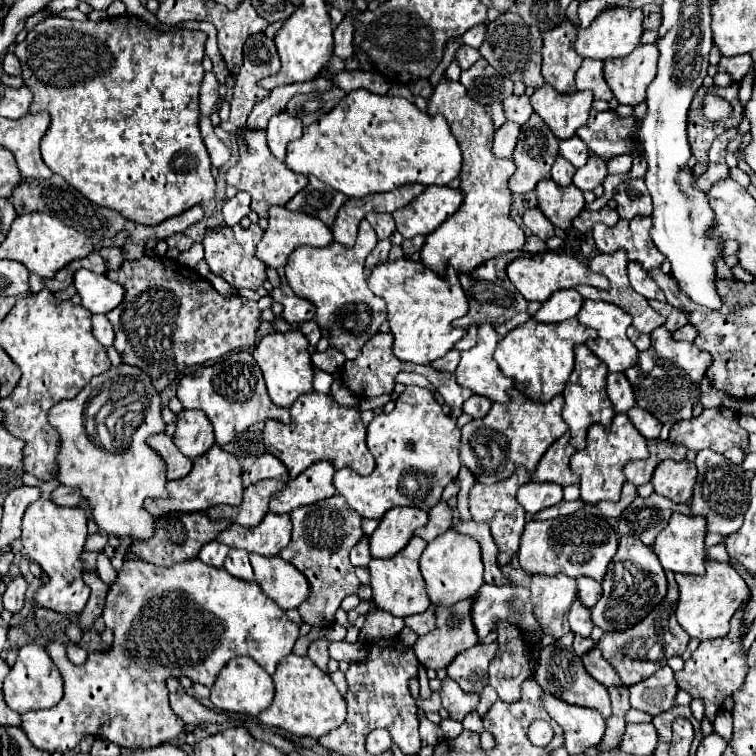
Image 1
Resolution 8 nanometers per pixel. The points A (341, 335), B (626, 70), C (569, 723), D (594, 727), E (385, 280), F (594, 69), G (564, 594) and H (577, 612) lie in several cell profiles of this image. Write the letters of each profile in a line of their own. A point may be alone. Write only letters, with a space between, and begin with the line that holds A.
A
B
C D
E
F
G
H

